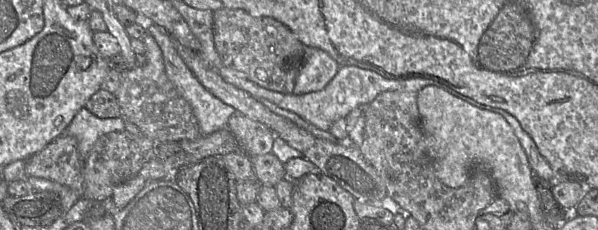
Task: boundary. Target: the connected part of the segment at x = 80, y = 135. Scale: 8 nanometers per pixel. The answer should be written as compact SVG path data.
M83 107L74 116L65 133L76 139L79 154L85 161L101 136L123 130L125 125L122 117L101 119Z

